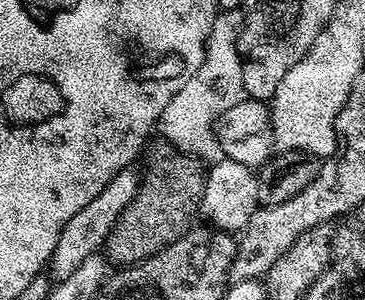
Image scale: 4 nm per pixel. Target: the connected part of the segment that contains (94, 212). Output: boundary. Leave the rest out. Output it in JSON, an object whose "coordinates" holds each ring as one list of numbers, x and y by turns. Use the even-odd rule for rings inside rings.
{"coordinates":[[132,167,120,168,118,175,114,175,114,179,110,179,110,183,106,183,106,187,102,187,102,191,98,191,98,195,94,195,94,199,90,199,90,203,81,205,78,212,70,219,70,223,66,223,66,227,62,227,62,235,58,235,58,247,54,247,52,258,49,259,46,266,47,272,57,282,74,275,74,271,78,271,82,259,103,250,104,241,110,235,118,215,122,215,122,211,126,211,130,199,134,199,140,186,140,179,141,174,135,173]]}

